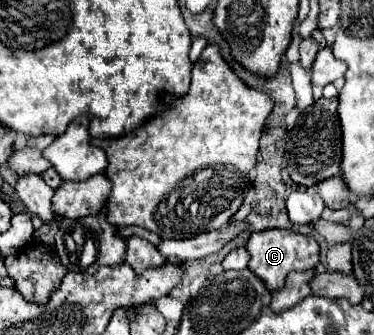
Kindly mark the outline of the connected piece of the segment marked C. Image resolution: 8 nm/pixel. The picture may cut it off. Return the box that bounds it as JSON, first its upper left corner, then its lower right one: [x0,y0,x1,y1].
[247,230,319,292]

